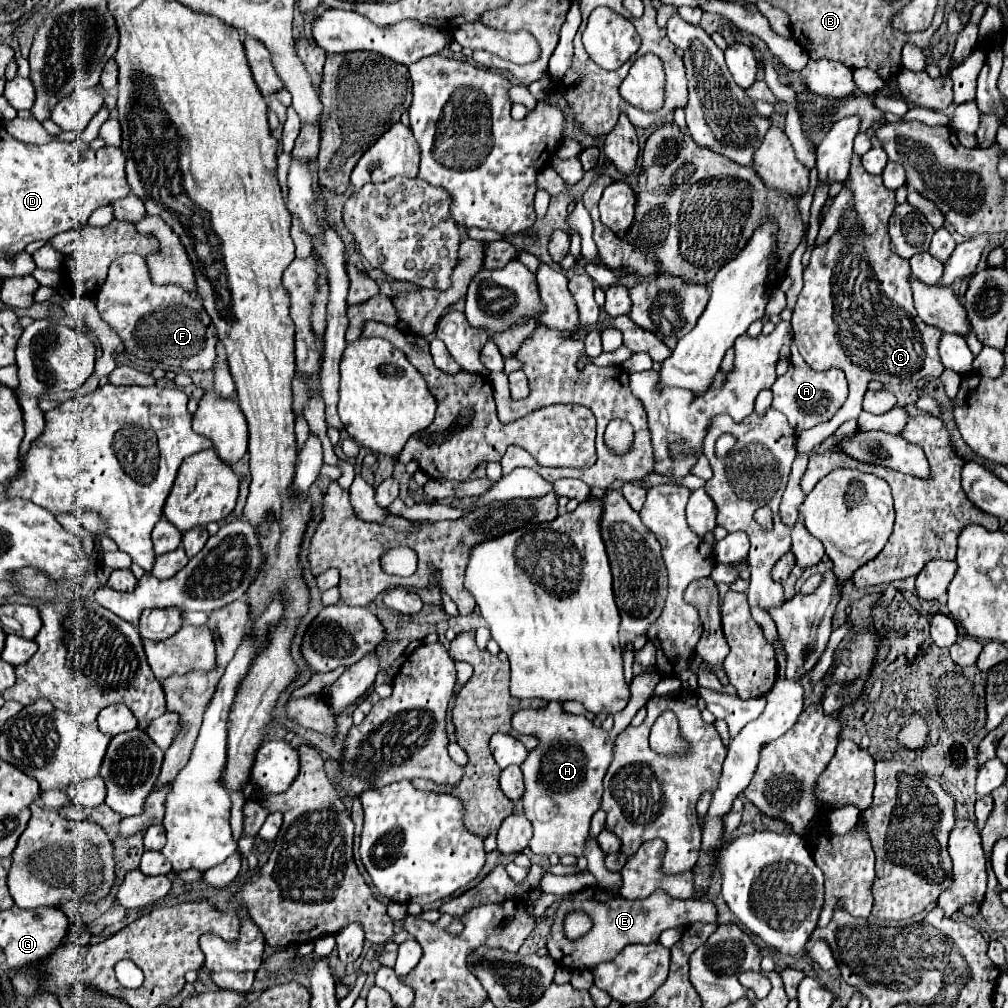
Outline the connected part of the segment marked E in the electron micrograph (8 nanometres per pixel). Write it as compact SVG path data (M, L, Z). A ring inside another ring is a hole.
M589 887L581 889L573 899L563 899L561 907L555 913L555 921L551 927L551 935L547 941L549 955L559 963L561 953L563 957L571 957L575 967L579 969L593 969L603 961L615 959L615 955L631 943L655 943L659 937L659 931L675 929L675 927L687 927L689 923L717 923L717 909L715 903L709 899L671 899L665 891L655 891L647 899L641 901L627 901L623 897L609 897L601 887ZM571 911L583 911L591 917L593 927L587 935L581 935L579 939L567 939L563 931L563 919Z

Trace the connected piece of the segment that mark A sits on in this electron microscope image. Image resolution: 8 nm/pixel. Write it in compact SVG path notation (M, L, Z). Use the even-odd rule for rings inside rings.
M791 345L789 371L785 375L777 377L771 391L773 391L771 407L781 411L789 419L793 429L803 431L803 429L811 429L823 421L829 421L839 411L843 401L847 399L847 379L845 379L843 371L839 371L839 369L829 369L829 371L811 369L801 359L801 353L797 351L797 347Z

